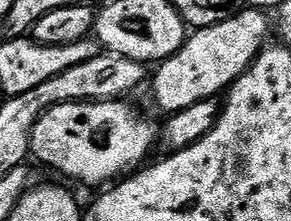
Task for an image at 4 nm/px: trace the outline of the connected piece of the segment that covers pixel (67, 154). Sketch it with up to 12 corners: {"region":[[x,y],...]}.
{"region":[[121,98],[55,104],[31,155],[80,184],[139,169],[155,128]]}

